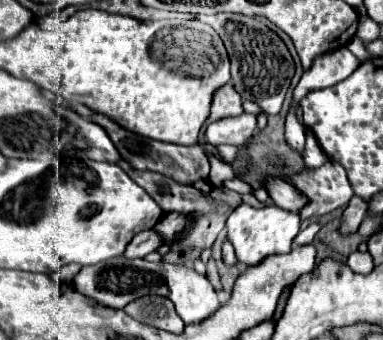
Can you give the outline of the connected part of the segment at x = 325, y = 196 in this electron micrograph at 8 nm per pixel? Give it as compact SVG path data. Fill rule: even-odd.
M326 162L316 170L304 170L302 174L294 176L292 184L310 198L310 204L300 210L302 218L326 214L340 206L346 206L352 196L346 170L340 164Z

